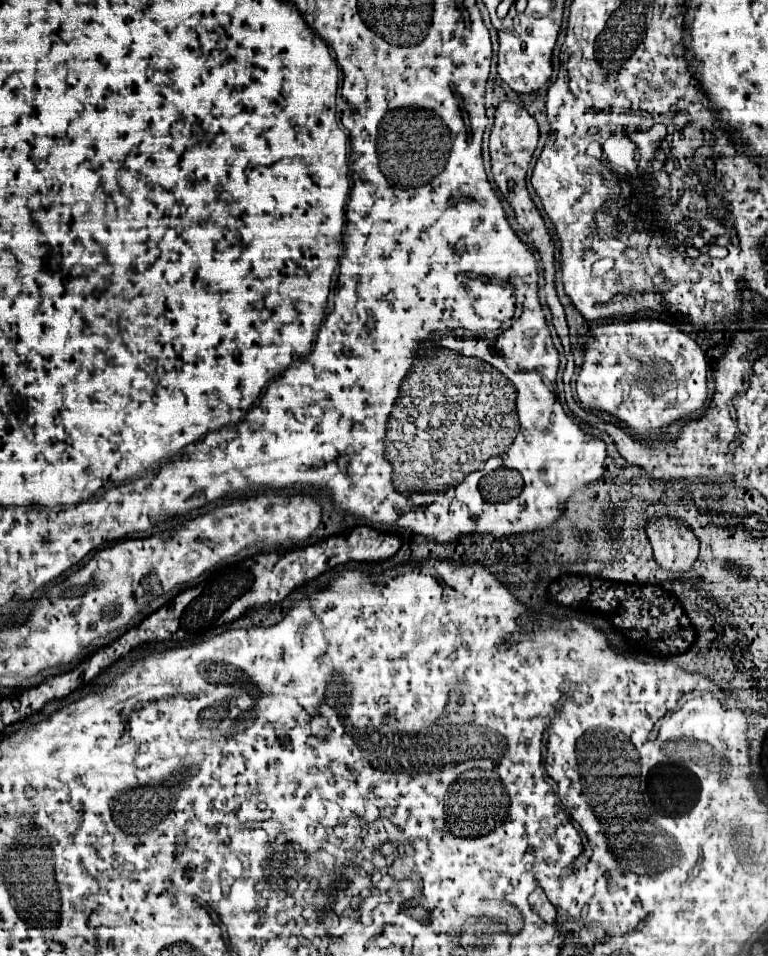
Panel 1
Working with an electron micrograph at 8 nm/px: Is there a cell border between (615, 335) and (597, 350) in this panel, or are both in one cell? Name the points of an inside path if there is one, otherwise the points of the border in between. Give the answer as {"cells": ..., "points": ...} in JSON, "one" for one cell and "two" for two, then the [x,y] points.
{"cells":"one","points":[[606,350]]}

